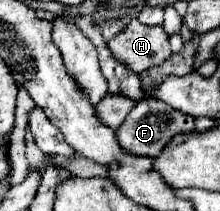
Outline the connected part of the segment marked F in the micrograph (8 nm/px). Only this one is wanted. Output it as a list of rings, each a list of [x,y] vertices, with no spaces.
[[[148,96],[142,102],[138,102],[136,108],[132,108],[132,112],[126,116],[124,124],[116,130],[116,140],[130,154],[156,158],[160,154],[162,146],[166,146],[166,142],[168,142],[170,136],[182,134],[182,132],[190,132],[190,130],[194,130],[194,118],[192,116],[176,112],[168,104],[164,104],[164,102]]]

